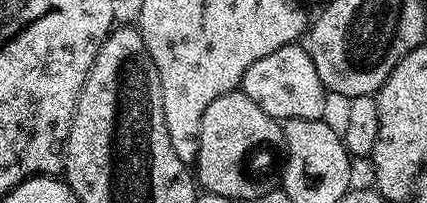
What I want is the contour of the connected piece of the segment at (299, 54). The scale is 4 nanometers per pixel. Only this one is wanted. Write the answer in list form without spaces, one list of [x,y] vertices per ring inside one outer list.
[[[295,42],[288,46],[280,46],[280,50],[272,50],[272,54],[264,54],[260,62],[252,62],[242,79],[240,90],[264,114],[279,122],[288,120],[321,120],[327,114],[326,99],[328,93],[320,82],[320,74],[316,74],[316,66],[312,62],[309,51]]]

